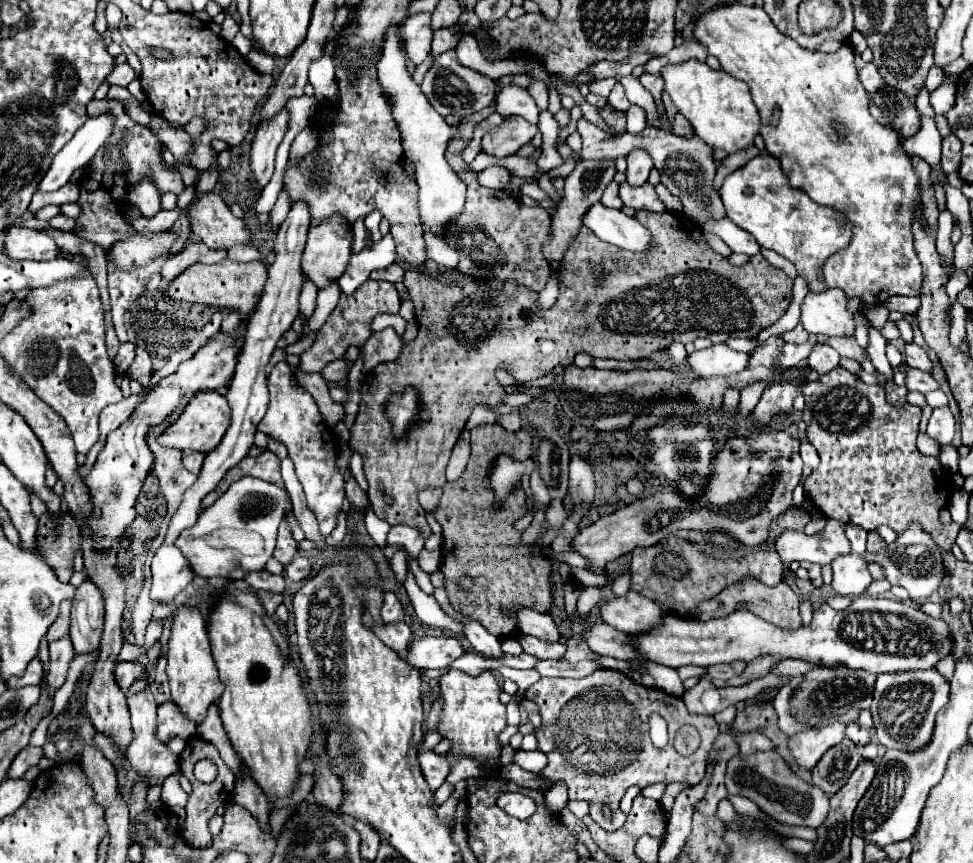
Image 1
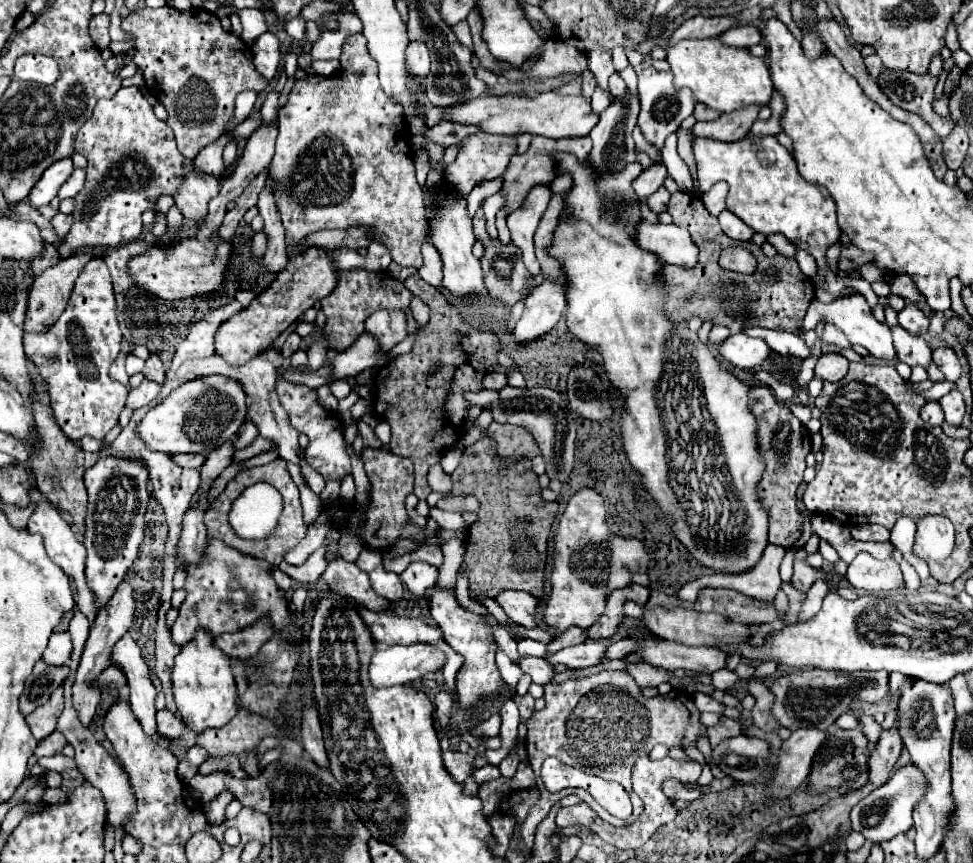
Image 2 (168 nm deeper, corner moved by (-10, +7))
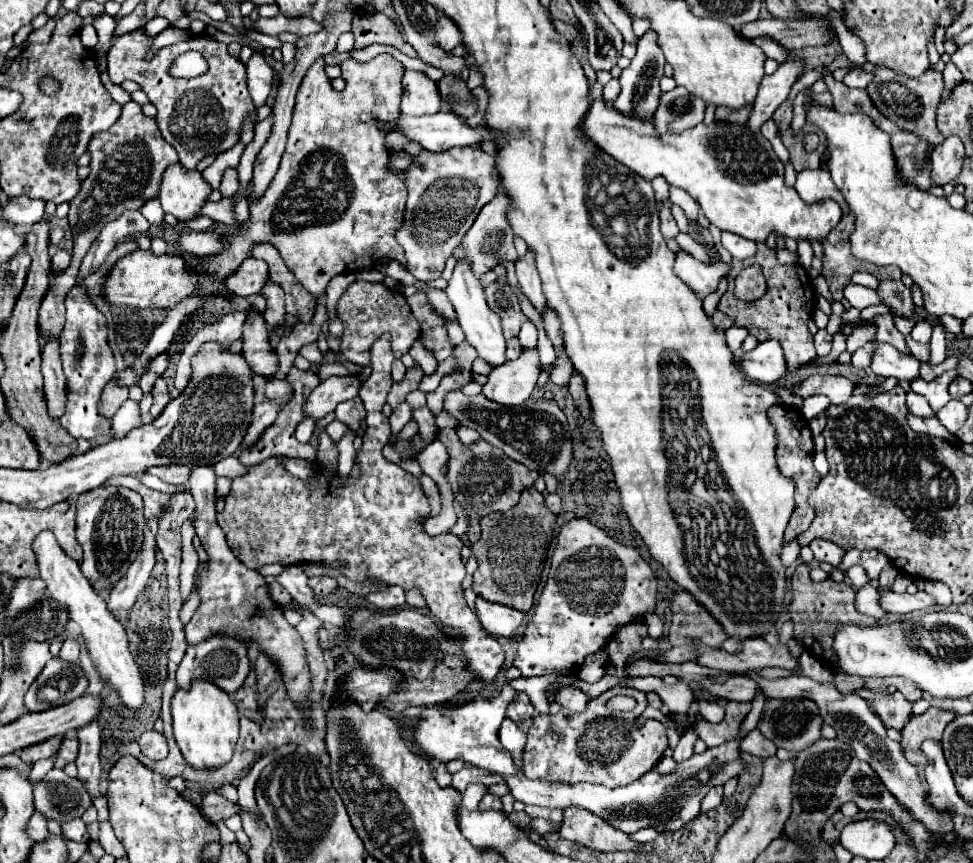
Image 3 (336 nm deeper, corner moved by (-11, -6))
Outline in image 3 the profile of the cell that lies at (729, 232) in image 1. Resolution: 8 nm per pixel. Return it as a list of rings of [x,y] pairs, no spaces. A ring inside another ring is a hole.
[[[728,231],[722,233],[720,243],[722,243],[724,249],[728,249],[728,253],[730,253],[734,259],[738,259],[738,261],[744,261],[744,259],[748,259],[748,257],[752,257],[752,255],[756,253],[756,243],[744,239],[744,237],[740,237],[740,235],[732,235],[732,233],[728,233]]]

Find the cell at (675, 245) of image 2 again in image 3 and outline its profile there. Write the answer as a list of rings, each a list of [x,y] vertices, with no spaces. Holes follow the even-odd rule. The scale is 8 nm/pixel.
[[[678,251],[676,253],[676,263],[674,263],[674,271],[676,275],[688,285],[692,287],[698,295],[706,297],[710,293],[714,293],[718,289],[720,279],[726,275],[731,266],[726,263],[720,265],[706,265],[702,261],[698,261],[696,257],[692,257],[686,251]]]

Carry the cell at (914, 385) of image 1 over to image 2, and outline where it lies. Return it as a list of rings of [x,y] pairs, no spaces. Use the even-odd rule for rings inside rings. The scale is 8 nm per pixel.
[[[893,326],[893,342],[897,352],[901,354],[901,362],[909,364],[909,366],[923,366],[927,368],[931,362],[931,348],[927,346],[927,342],[921,336],[909,334],[907,330],[903,330],[901,326]]]

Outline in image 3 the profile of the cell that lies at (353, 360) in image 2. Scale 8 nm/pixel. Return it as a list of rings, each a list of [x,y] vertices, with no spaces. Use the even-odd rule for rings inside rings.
[[[344,375],[344,377],[328,377],[326,381],[322,381],[308,397],[306,405],[304,405],[304,413],[306,417],[314,417],[320,419],[326,413],[334,411],[338,403],[348,401],[358,397],[360,391],[360,377],[358,375]]]

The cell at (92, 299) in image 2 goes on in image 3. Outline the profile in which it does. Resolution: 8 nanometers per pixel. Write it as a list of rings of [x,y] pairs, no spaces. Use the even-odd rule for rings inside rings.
[[[76,285],[66,295],[66,325],[60,333],[60,357],[66,375],[66,409],[58,419],[74,439],[96,439],[110,435],[110,419],[98,411],[100,395],[116,371],[116,359],[108,345],[106,317],[96,309],[86,287]]]

